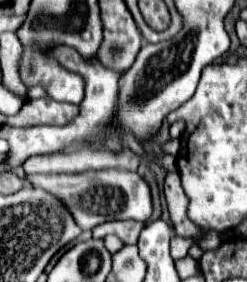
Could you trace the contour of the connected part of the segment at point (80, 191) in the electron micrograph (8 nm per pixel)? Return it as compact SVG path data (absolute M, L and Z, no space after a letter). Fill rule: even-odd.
M111 168L111 170L87 170L81 174L33 174L27 176L27 180L29 184L45 188L51 194L59 196L83 230L91 230L93 226L109 220L133 218L147 222L153 214L149 184L137 172Z

